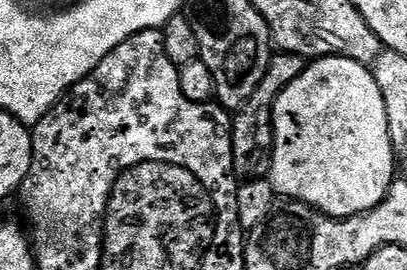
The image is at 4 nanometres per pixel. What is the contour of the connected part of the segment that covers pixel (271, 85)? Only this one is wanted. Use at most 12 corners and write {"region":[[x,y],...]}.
{"region":[[272,54],[261,85],[231,124],[235,174],[267,179],[275,148],[275,98],[308,60]]}

